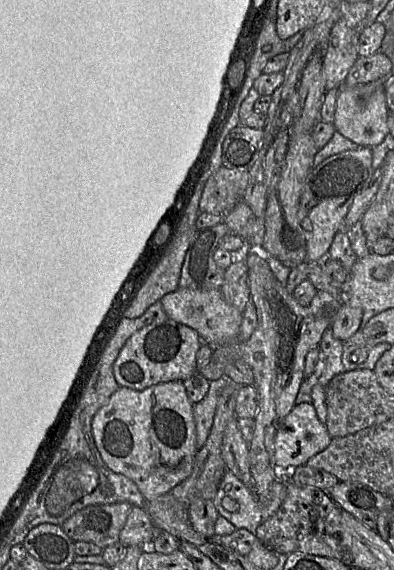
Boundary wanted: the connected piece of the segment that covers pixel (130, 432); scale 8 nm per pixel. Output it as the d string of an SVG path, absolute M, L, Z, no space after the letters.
M173 380L144 390L120 387L92 420L92 434L104 463L138 486L147 502L170 491L193 471L196 444L194 404L183 381Z

